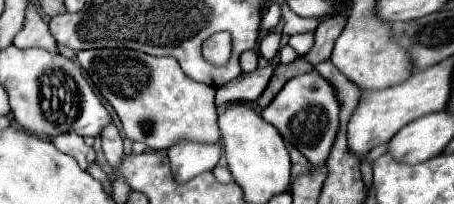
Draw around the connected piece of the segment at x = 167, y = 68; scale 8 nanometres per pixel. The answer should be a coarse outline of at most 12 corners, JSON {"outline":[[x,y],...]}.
{"outline":[[83,50],[77,60],[129,140],[221,140],[215,90],[175,58]]}

